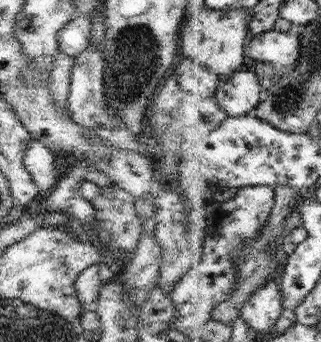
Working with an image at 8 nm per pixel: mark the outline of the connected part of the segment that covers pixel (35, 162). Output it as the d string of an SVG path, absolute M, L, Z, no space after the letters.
M30 136L22 164L40 191L55 188L57 184L58 178L54 174L54 160L57 156L58 152L50 149L42 139Z

